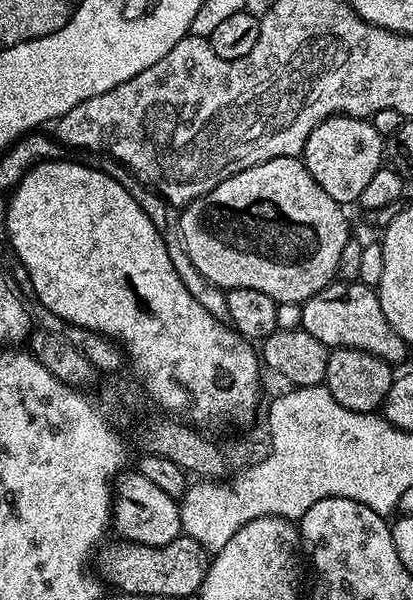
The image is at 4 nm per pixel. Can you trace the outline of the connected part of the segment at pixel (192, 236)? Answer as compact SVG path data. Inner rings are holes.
M301 157L273 158L267 162L256 164L252 168L244 168L244 172L236 172L236 176L228 176L228 180L216 184L216 188L212 188L212 192L196 199L195 202L190 202L181 211L179 226L184 246L192 264L199 269L202 276L218 286L219 289L228 291L232 288L256 288L256 292L264 292L264 296L272 296L274 302L301 304L307 302L312 296L316 296L316 292L320 292L325 286L335 281L338 265L340 264L340 251L344 249L344 244L352 241L350 222L346 219L346 214L342 210L345 210L343 203L332 200L332 196L328 196L328 192L324 192L324 188L320 188L320 184L316 184L316 180L312 180L312 176Z

